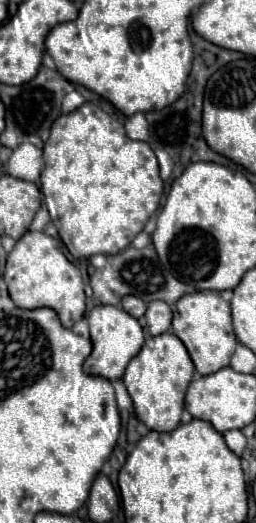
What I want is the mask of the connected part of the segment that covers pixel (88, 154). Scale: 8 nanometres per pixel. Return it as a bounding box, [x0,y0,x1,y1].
[40,102,164,259]

